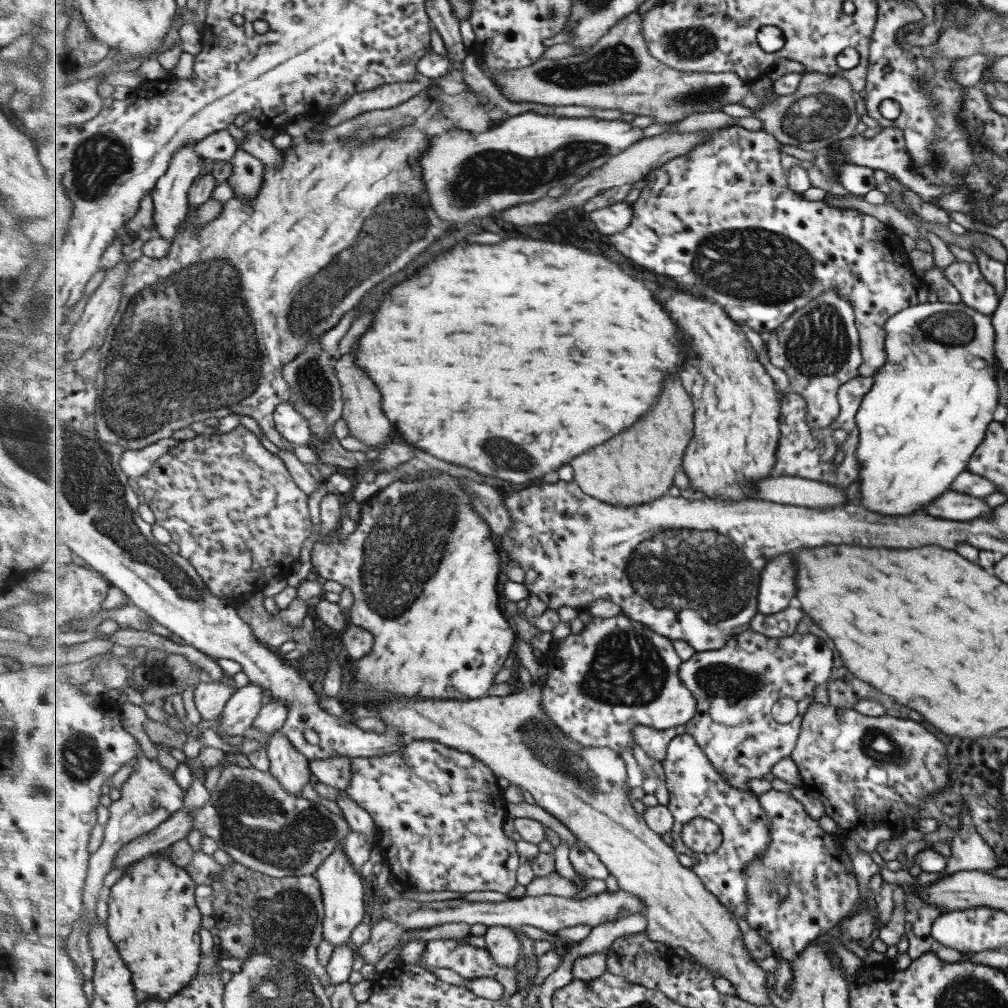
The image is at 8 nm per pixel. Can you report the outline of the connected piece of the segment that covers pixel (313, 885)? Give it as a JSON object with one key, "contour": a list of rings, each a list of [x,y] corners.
{"contour":[[[234,861],[231,866],[224,866],[223,874],[217,876],[213,884],[213,904],[217,908],[217,920],[215,921],[214,937],[216,940],[216,952],[241,960],[247,959],[255,951],[269,953],[281,960],[284,964],[301,964],[311,969],[323,981],[328,995],[331,997],[335,988],[331,986],[331,976],[327,967],[317,960],[317,948],[324,940],[324,918],[326,915],[324,907],[324,896],[321,895],[321,886],[314,875],[307,876],[285,876],[285,878],[271,877],[259,870],[250,869]]]}

